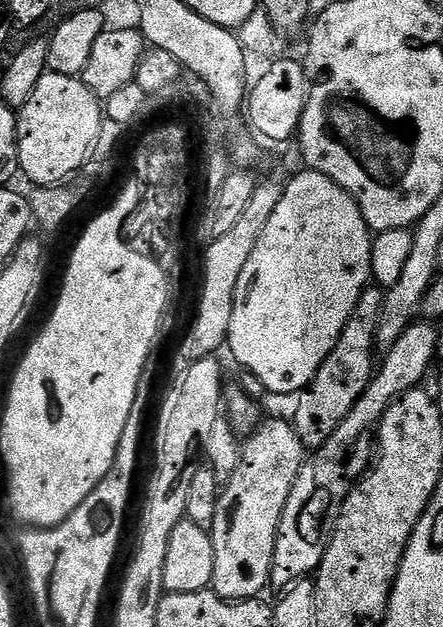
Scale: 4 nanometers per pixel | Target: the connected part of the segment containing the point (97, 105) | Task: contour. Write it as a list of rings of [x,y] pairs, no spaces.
[[[46,71],[36,82],[36,90],[32,90],[32,98],[24,102],[24,106],[17,109],[18,114],[18,166],[21,175],[31,180],[31,185],[45,186],[61,184],[70,179],[78,167],[86,160],[91,146],[100,134],[100,126],[104,119],[104,108],[97,96],[88,90],[88,86],[81,78],[65,76]]]

